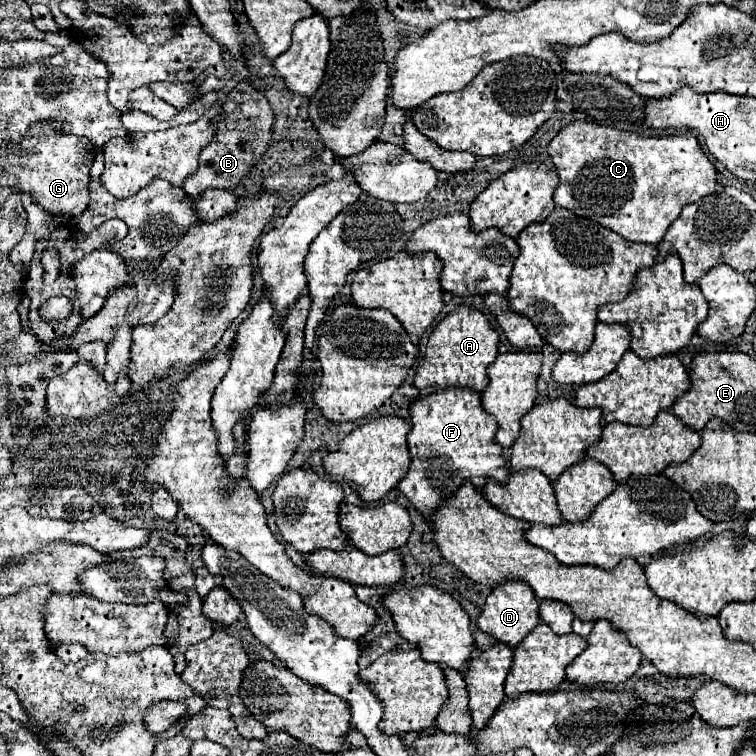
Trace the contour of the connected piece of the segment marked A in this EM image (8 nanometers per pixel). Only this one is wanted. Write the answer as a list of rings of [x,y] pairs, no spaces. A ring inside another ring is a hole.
[[[457,306],[433,328],[427,342],[427,352],[415,370],[413,384],[419,388],[421,396],[435,394],[451,386],[483,392],[489,384],[487,366],[497,358],[497,348],[499,334],[491,328],[485,314],[471,306]]]

